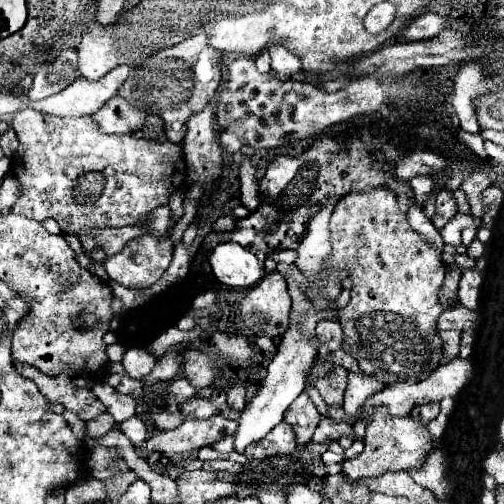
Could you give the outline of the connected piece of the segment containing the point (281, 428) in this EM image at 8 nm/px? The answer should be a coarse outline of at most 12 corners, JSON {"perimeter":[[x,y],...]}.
{"perimeter":[[287,422],[277,424],[257,444],[245,448],[247,460],[289,456],[297,448]]}

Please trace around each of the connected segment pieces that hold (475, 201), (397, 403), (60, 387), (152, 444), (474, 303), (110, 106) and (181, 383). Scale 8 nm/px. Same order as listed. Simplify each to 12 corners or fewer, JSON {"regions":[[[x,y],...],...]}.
{"regions":[[[485,172],[471,174],[461,184],[471,214],[481,216],[481,192],[491,184]],[[469,358],[441,364],[417,384],[389,384],[369,396],[359,420],[375,408],[407,416],[411,408],[455,398],[473,378]],[[13,360],[21,376],[33,380],[49,402],[62,404],[83,422],[105,412],[91,390],[69,376],[47,376]],[[219,414],[145,440],[145,452],[189,452],[237,430]],[[463,270],[458,288],[460,304],[477,310],[482,273]],[[109,98],[93,120],[103,134],[129,134],[147,112]],[[175,378],[167,394],[179,402],[193,398],[197,390],[185,378]]]}

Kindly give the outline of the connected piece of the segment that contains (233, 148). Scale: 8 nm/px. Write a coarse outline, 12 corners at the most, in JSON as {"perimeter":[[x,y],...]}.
{"perimeter":[[231,132],[219,134],[219,144],[225,152],[235,154],[241,142]]}

